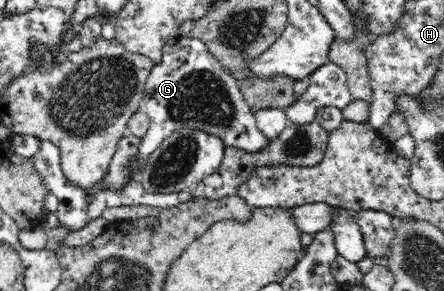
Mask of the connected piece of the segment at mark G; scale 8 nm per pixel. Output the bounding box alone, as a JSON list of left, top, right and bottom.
[131,34,269,172]

